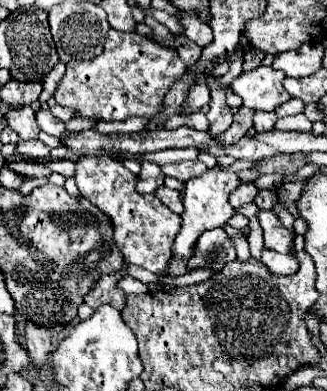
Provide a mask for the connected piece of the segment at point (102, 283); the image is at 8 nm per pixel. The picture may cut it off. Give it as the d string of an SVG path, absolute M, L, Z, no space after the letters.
M120 271L118 273L110 273L110 275L102 275L96 281L96 285L92 287L92 291L84 297L84 301L92 309L98 309L98 305L102 305L102 303L110 303L116 309L122 309L124 307L124 301L126 301L126 293L122 289L118 289L118 281L122 277L124 275Z

